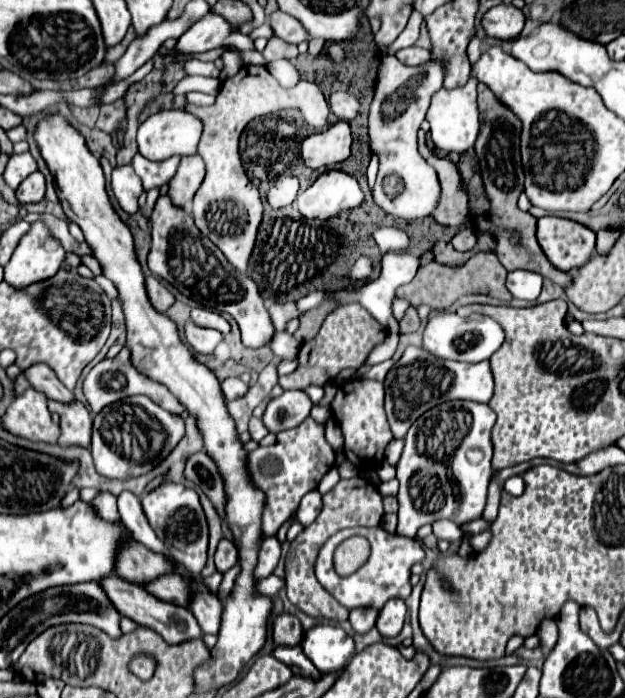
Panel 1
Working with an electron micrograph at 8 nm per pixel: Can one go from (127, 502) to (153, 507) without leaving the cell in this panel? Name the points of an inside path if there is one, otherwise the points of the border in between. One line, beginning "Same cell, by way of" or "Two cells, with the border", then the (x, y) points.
Two cells, with the border (141, 498), (141, 504), (150, 527), (163, 541), (163, 544), (167, 547), (167, 552), (170, 552), (172, 555)

